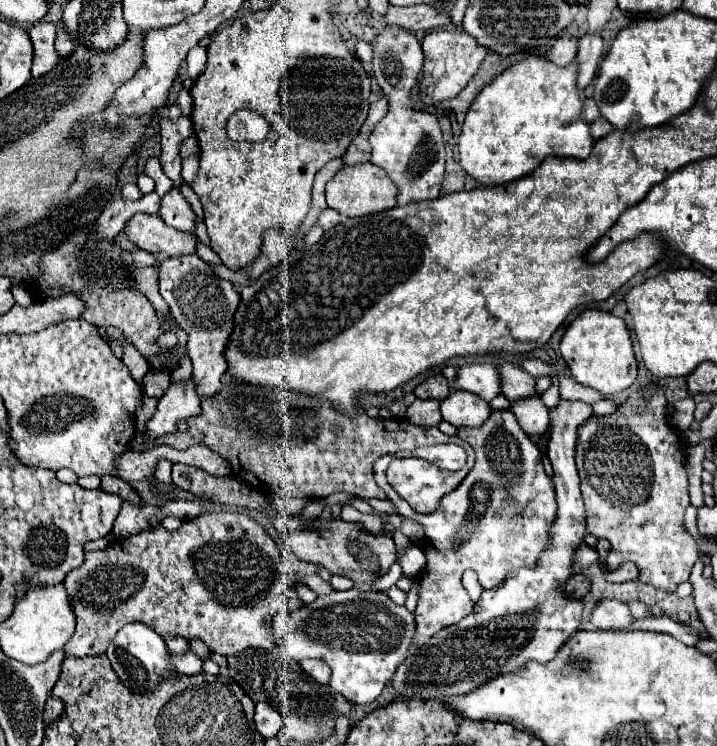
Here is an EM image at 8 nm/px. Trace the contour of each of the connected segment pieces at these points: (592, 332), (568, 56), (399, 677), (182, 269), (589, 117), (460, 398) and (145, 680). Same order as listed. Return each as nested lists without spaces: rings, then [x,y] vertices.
[[[591,309],[581,313],[563,335],[561,355],[577,383],[587,385],[605,395],[625,391],[633,385],[637,377],[637,361],[633,355],[629,329],[621,317],[615,317],[605,311]]]
[[[559,37],[555,39],[547,59],[559,67],[565,67],[569,63],[575,61],[575,55],[577,55],[577,39],[575,37]]]
[[[561,401],[559,407],[549,413],[551,437],[547,443],[547,455],[553,465],[557,515],[549,531],[547,551],[541,553],[537,567],[523,567],[509,573],[501,587],[483,591],[469,617],[457,625],[441,629],[429,643],[415,649],[415,653],[397,667],[391,681],[397,695],[421,699],[465,695],[489,679],[521,669],[527,661],[551,661],[565,641],[579,631],[583,601],[565,595],[565,583],[573,573],[571,567],[575,563],[575,549],[585,541],[587,519],[573,455],[575,431],[593,415],[593,409],[581,401]]]
[[[197,255],[169,257],[161,263],[159,293],[167,301],[171,317],[187,331],[187,353],[193,361],[193,379],[197,381],[199,397],[215,395],[221,389],[225,363],[225,343],[229,343],[229,331],[233,329],[233,313],[237,311],[239,293],[233,283],[221,279],[213,269]]]
[[[585,99],[583,101],[581,119],[585,119],[585,123],[593,123],[595,119],[599,119],[599,109],[597,109],[597,105],[595,105],[593,99]]]
[[[451,391],[441,401],[441,415],[455,427],[481,427],[489,417],[491,407],[469,391]]]
[[[129,623],[125,625],[113,639],[113,643],[107,647],[105,653],[111,661],[113,671],[119,675],[125,687],[129,687],[133,693],[145,693],[157,687],[159,679],[165,673],[171,673],[173,667],[169,667],[169,649],[165,641],[153,631],[153,627],[145,623]]]

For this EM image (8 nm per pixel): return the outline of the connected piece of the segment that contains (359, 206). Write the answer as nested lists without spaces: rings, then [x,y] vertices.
[[[361,163],[355,167],[343,167],[329,183],[327,183],[327,205],[335,209],[343,217],[363,217],[381,213],[397,203],[397,185],[385,175],[381,167],[373,163]]]

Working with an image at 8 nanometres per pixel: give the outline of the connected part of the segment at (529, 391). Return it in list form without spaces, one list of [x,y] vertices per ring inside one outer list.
[[[503,363],[499,371],[501,371],[501,393],[509,401],[535,395],[535,379],[527,371],[511,363]]]

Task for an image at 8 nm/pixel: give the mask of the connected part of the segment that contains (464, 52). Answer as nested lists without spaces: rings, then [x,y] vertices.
[[[453,29],[453,31],[431,31],[421,41],[425,63],[423,71],[419,75],[419,95],[425,105],[437,105],[445,99],[453,99],[461,93],[461,89],[471,81],[471,77],[477,73],[479,65],[483,63],[489,49],[481,47],[467,31]]]

